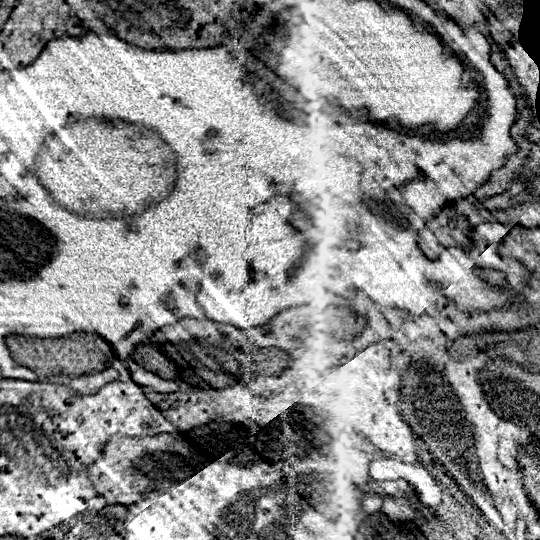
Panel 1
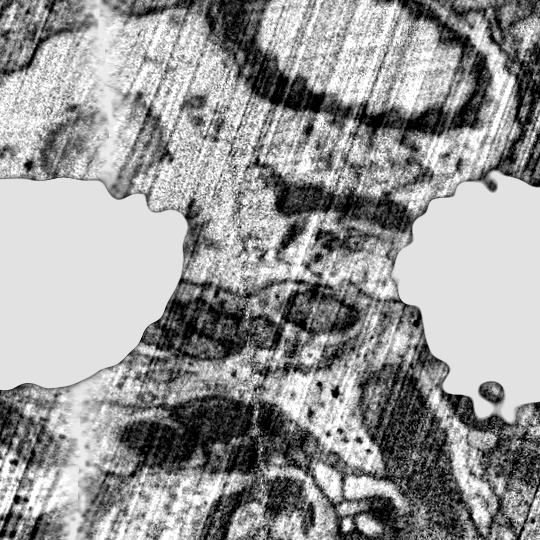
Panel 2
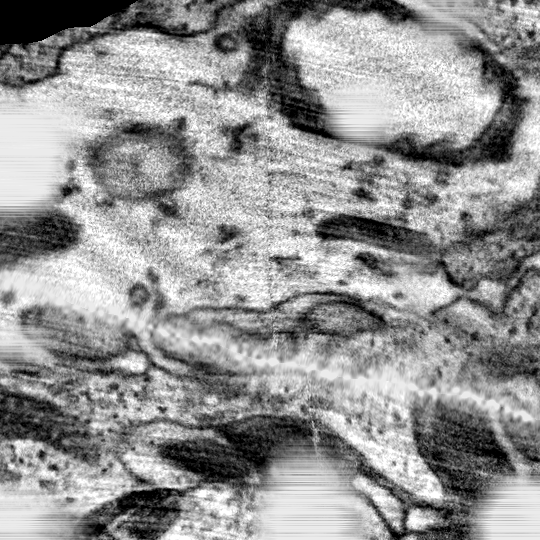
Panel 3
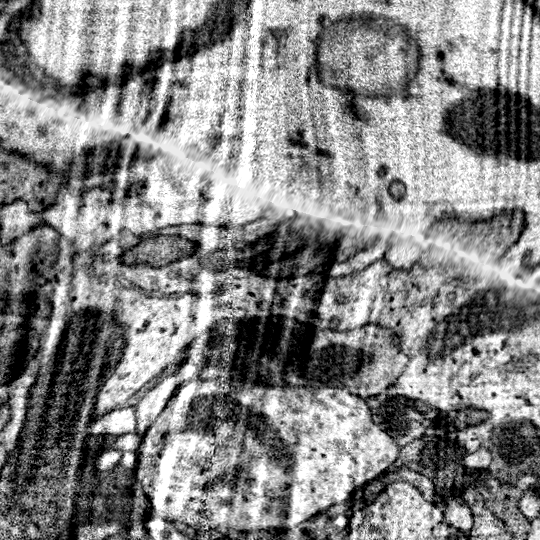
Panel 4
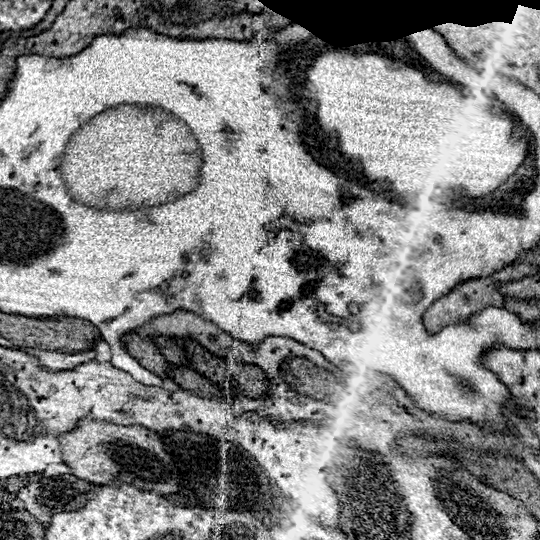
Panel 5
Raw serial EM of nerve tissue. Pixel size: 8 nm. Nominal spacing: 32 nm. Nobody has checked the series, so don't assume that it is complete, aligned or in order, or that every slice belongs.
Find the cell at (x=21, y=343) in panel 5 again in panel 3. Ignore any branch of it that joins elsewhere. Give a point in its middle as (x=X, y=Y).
(x=90, y=334)

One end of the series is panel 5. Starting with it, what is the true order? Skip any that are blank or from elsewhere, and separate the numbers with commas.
5, 1, 2, 4, 3

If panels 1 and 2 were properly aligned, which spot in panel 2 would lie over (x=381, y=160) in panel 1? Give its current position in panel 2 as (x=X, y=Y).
(x=379, y=162)

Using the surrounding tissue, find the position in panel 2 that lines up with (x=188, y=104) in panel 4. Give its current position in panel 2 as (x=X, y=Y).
(x=299, y=150)

